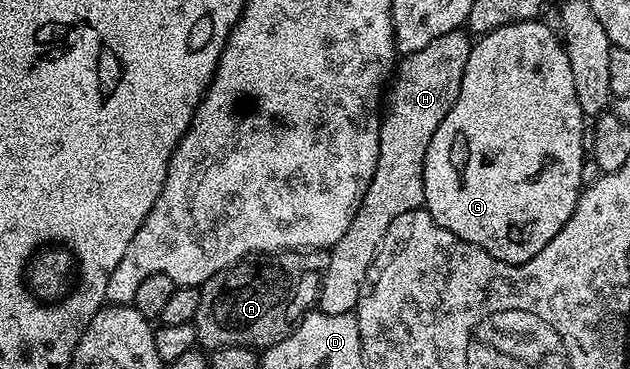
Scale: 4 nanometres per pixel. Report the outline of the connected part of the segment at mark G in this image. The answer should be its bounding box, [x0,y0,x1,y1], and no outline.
[424,19,586,263]

